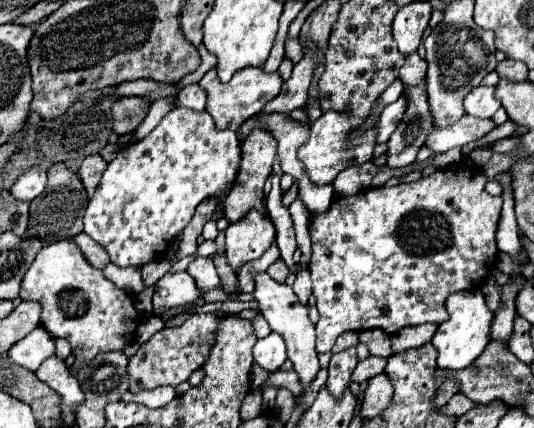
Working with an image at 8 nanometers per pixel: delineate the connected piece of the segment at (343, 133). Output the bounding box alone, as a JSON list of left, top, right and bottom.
[297,112,375,184]

